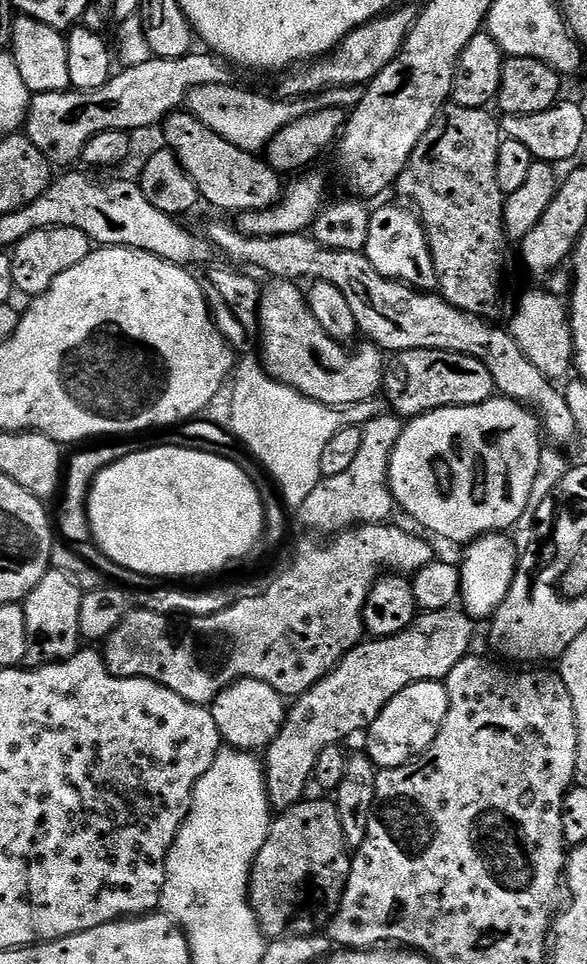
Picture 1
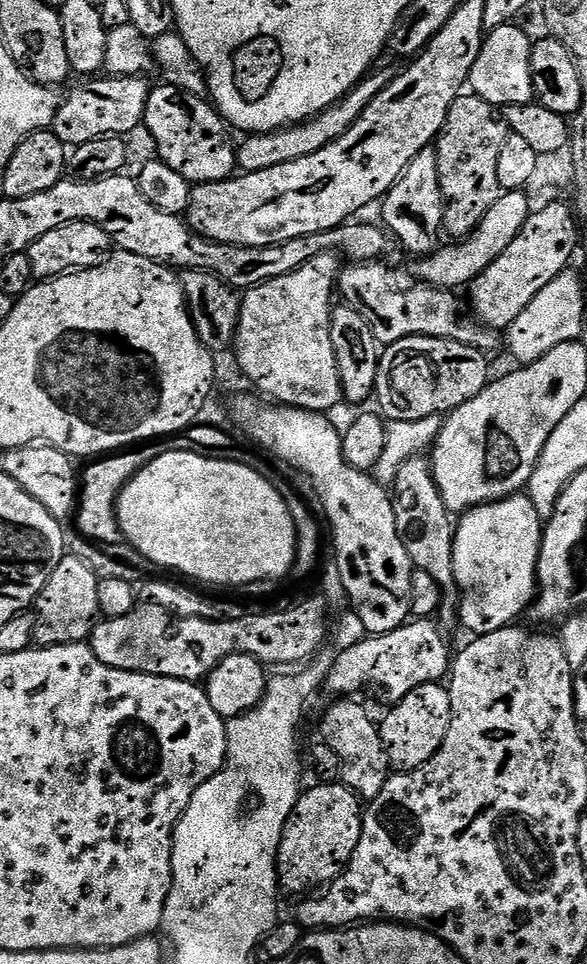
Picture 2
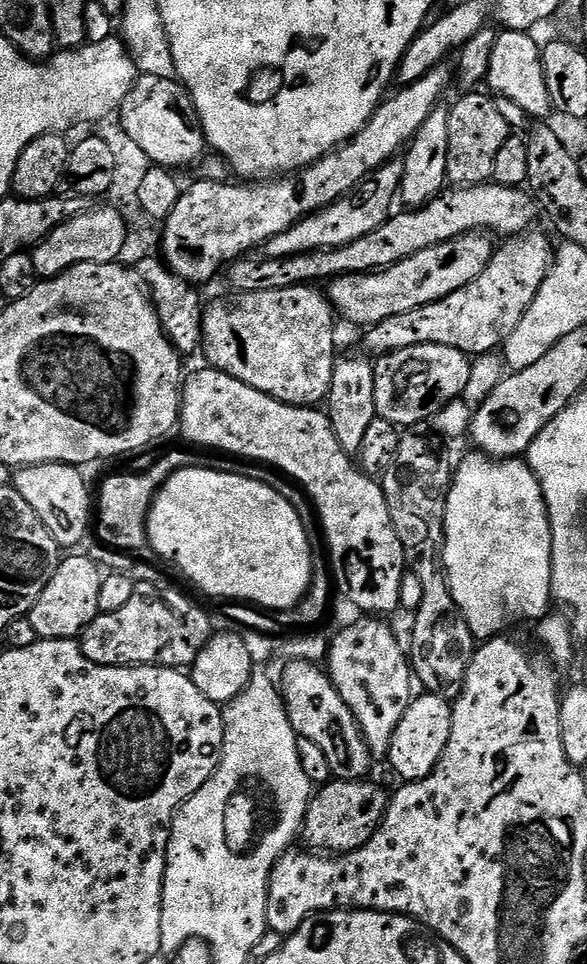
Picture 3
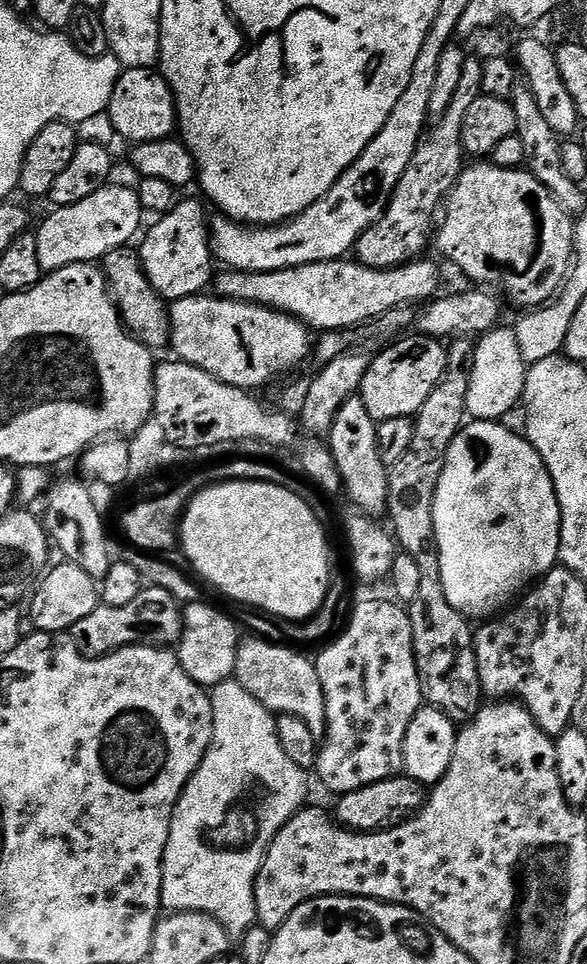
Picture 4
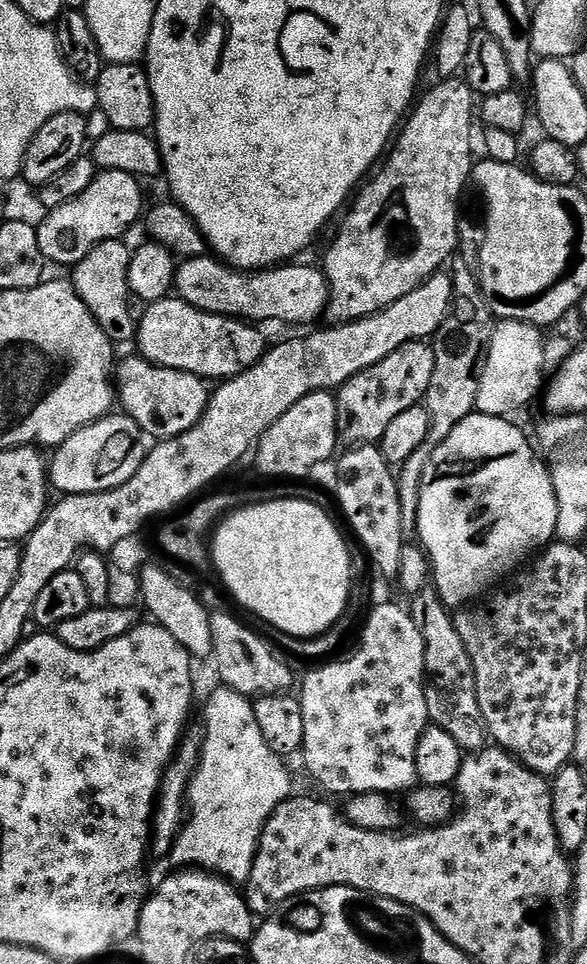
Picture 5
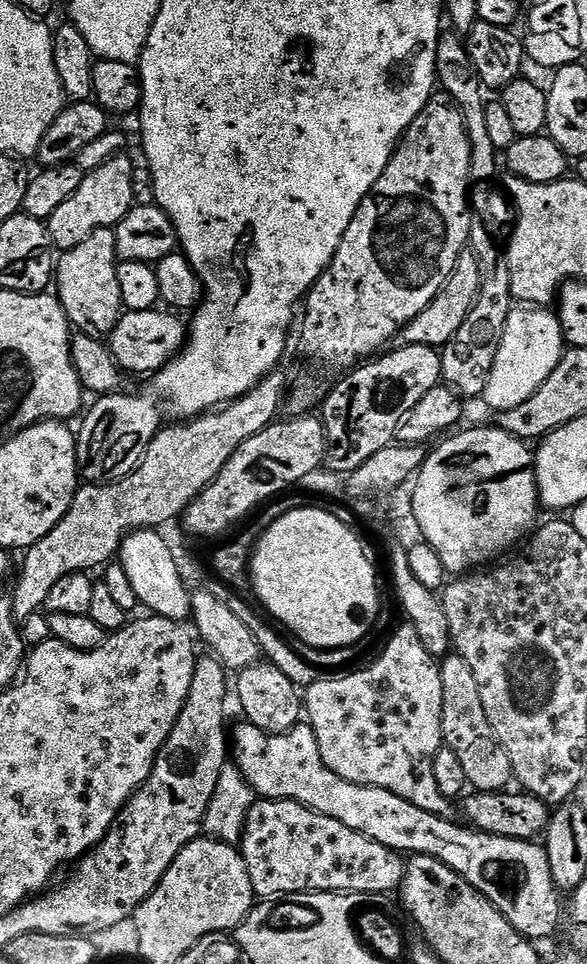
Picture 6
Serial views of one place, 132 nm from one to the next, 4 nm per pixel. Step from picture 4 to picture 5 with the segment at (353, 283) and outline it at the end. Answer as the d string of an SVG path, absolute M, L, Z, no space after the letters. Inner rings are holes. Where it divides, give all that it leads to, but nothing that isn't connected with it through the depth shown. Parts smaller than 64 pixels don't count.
M208 254L181 259L174 292L179 299L206 314L231 316L256 326L264 326L267 320L277 320L280 324L312 324L328 311L328 280L319 267L300 263L288 262L271 270L241 270Z

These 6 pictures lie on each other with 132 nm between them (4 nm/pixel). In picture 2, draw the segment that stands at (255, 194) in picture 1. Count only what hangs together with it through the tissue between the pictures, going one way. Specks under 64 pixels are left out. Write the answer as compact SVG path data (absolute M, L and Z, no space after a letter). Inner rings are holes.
M163 82L157 85L148 93L142 128L156 143L158 159L193 186L229 179L237 171L236 148L228 141L229 129L216 109L204 96L195 96Z

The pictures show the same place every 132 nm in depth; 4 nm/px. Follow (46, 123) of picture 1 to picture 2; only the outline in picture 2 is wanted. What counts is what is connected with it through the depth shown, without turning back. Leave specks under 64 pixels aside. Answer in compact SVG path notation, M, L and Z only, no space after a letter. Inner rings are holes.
M101 75L89 79L81 88L76 88L67 97L61 99L60 109L52 120L50 131L61 140L65 146L75 146L94 142L103 136L127 137L127 132L141 127L150 84L144 81L143 75L114 76ZM104 76L104 77L103 77ZM100 79L101 80L96 80ZM89 83L89 84L88 84Z

